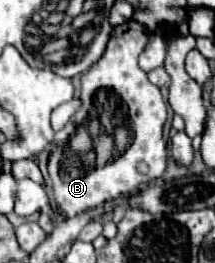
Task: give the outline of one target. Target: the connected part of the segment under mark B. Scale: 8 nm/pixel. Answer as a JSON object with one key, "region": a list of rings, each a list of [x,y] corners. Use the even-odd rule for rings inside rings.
{"region":[[[126,20],[124,24],[116,26],[112,30],[104,56],[80,80],[82,82],[82,92],[80,92],[82,106],[70,118],[70,122],[60,132],[56,132],[54,136],[56,148],[52,144],[50,160],[48,160],[48,174],[52,178],[52,196],[56,200],[58,214],[62,218],[72,218],[90,208],[98,208],[104,202],[112,202],[120,196],[128,196],[128,192],[134,192],[142,184],[148,184],[156,180],[158,176],[162,176],[166,168],[168,152],[166,152],[166,142],[162,136],[162,128],[166,122],[166,104],[162,100],[158,86],[154,86],[148,80],[146,72],[142,72],[138,66],[138,56],[144,50],[148,36],[150,32],[144,28],[144,24],[136,20]],[[80,130],[84,130],[84,134],[88,134],[92,140],[92,148],[96,154],[94,166],[86,166],[86,154],[72,146],[74,134],[78,134]]]}

